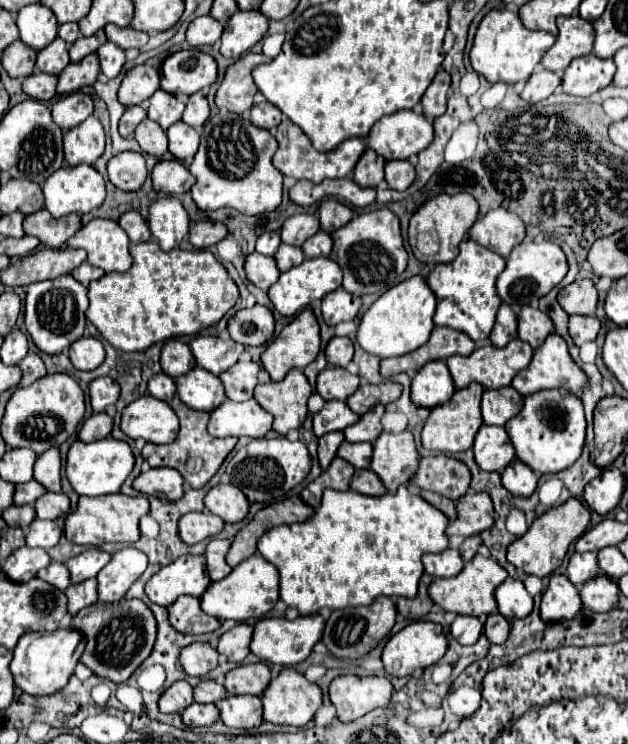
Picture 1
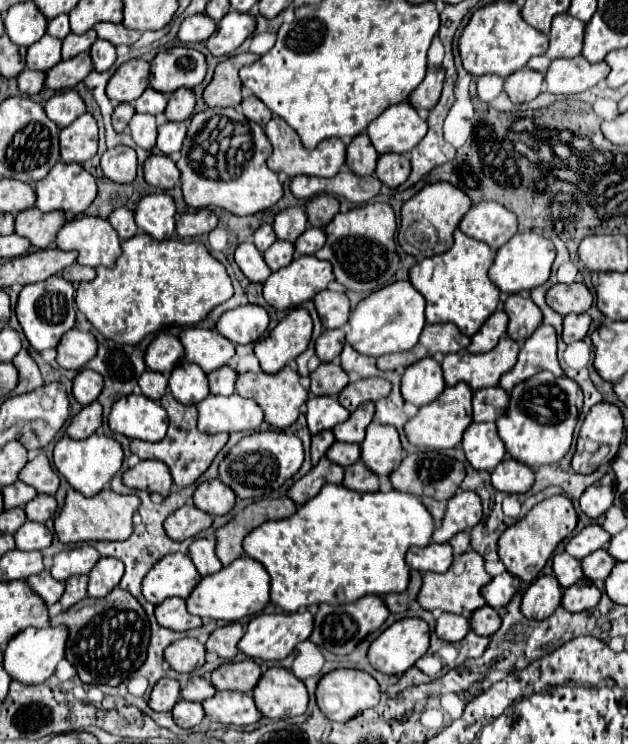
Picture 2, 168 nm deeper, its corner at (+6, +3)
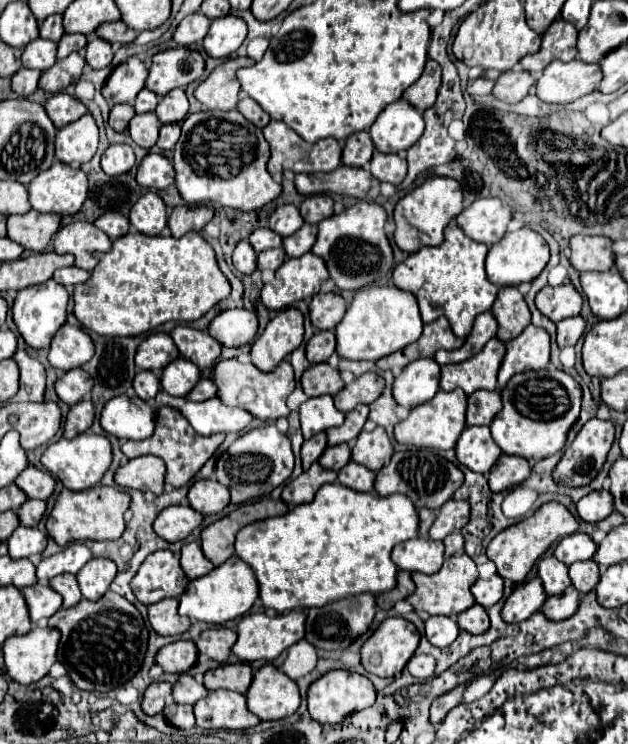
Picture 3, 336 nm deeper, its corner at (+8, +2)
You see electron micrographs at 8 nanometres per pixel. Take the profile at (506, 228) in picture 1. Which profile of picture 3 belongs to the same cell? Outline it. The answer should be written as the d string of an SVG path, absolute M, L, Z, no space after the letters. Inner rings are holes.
M492 197L492 199L478 199L472 205L464 207L464 211L456 217L456 223L474 241L494 245L504 237L510 219L512 219L510 209L500 199Z

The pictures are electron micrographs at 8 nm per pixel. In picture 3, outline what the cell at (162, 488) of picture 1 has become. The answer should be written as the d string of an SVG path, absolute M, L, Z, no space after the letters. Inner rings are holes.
M154 455L134 457L118 467L114 481L124 489L152 491L154 495L160 495L164 491L164 471L164 463Z

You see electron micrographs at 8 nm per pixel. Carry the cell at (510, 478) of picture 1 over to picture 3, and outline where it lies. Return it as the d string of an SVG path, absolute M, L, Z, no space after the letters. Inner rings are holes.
M500 455L500 459L494 463L494 467L488 473L488 485L490 491L500 493L510 487L520 485L530 475L530 463L522 457L510 457Z

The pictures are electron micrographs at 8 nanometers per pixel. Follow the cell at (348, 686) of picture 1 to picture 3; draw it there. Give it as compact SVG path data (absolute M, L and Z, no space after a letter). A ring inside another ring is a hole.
M330 671L316 679L308 689L308 711L314 721L318 723L338 723L348 717L352 711L372 707L376 701L376 689L372 681L364 675L350 673L350 671Z

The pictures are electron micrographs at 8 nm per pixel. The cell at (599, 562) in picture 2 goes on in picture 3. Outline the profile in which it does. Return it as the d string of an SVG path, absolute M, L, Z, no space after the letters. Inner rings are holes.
M590 559L590 561L582 561L582 563L574 563L568 567L568 575L572 581L572 587L578 593L588 593L596 587L598 579L600 579L600 569L598 565Z

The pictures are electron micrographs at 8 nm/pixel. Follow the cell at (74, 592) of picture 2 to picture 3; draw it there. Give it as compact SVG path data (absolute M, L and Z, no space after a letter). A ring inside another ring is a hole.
M62 573L58 577L52 577L50 587L64 597L64 607L74 607L82 599L76 577L72 573Z

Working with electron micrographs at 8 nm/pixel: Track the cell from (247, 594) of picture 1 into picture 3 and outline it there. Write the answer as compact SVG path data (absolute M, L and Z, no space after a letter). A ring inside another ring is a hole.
M232 555L220 567L214 567L208 575L192 579L188 583L186 591L178 599L180 601L178 613L186 615L190 619L196 619L196 621L220 625L220 623L226 623L230 619L236 619L236 617L242 617L244 613L248 613L256 599L258 599L258 581L256 581L250 565L246 565L240 557Z

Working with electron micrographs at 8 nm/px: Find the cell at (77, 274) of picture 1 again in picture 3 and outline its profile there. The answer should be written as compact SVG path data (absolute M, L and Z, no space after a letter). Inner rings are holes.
M64 267L64 269L54 271L54 275L52 275L52 279L56 283L64 285L66 289L72 289L78 283L86 283L88 277L90 277L90 273L84 269L78 269L78 267Z

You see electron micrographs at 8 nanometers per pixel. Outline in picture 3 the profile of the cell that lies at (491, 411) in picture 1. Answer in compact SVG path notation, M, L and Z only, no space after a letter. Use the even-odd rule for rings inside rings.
M476 391L468 397L466 411L466 427L474 425L490 425L494 415L502 409L498 391Z

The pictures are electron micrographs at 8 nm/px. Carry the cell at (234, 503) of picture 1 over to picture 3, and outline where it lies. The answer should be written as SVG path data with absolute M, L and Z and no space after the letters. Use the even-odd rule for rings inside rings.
M198 479L190 485L188 505L202 515L220 513L230 503L230 493L214 479Z

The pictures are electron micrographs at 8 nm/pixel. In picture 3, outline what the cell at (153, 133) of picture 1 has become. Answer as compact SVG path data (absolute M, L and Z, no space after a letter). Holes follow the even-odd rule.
M152 111L134 115L128 125L128 133L134 139L134 143L138 143L144 149L150 149L156 145L158 129L160 129L160 121L158 121L156 113L152 113Z

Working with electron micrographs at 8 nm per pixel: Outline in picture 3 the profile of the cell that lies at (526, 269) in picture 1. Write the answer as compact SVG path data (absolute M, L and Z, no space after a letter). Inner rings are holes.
M522 227L514 233L506 233L502 237L502 241L494 243L488 249L486 273L488 273L488 279L498 287L520 285L524 281L532 281L534 277L538 277L542 273L542 269L546 267L548 257L550 257L550 253L548 253L546 241L536 231L532 231L530 227Z

